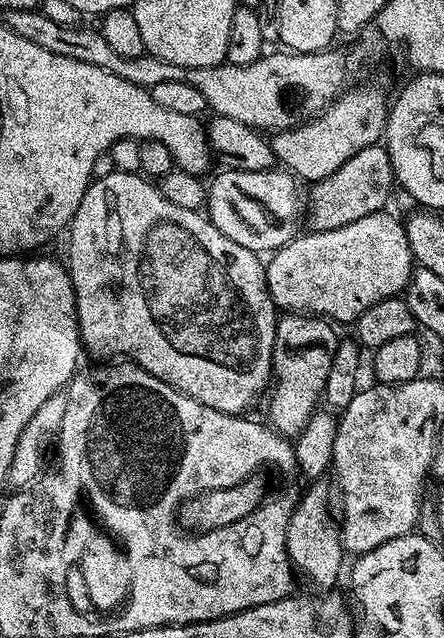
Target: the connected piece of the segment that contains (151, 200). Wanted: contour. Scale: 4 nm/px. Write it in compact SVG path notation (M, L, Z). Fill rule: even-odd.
M109 170L106 176L98 175L90 183L83 194L83 202L79 202L79 210L75 210L73 222L67 229L69 236L69 260L67 267L73 282L73 293L77 303L77 325L81 331L81 343L86 353L94 352L97 356L105 356L114 352L114 357L131 358L132 363L146 368L152 376L165 380L179 392L185 392L201 404L220 412L241 414L257 400L257 395L266 391L273 375L273 343L279 319L278 309L269 297L269 287L265 281L266 265L256 252L239 246L239 242L231 242L213 225L208 215L200 211L192 212L183 206L175 206L162 194L160 187L152 179L136 172L118 172Z

